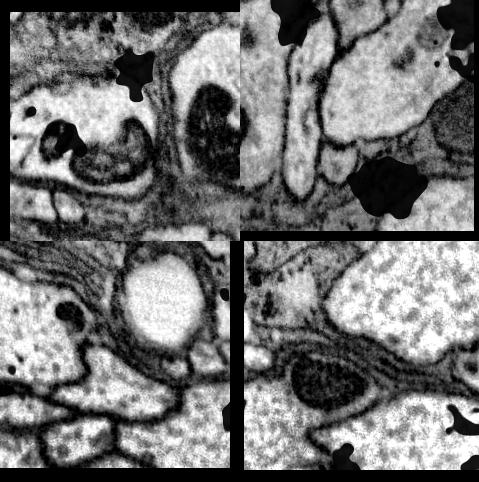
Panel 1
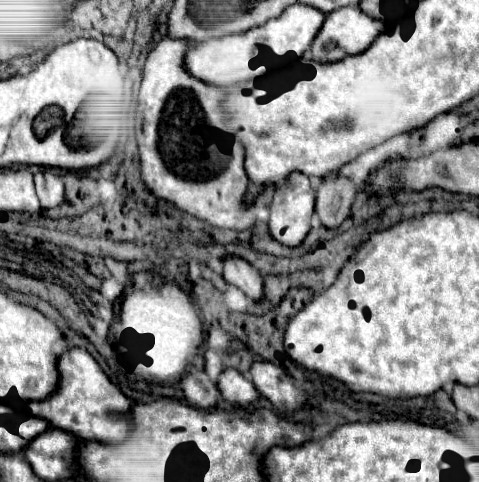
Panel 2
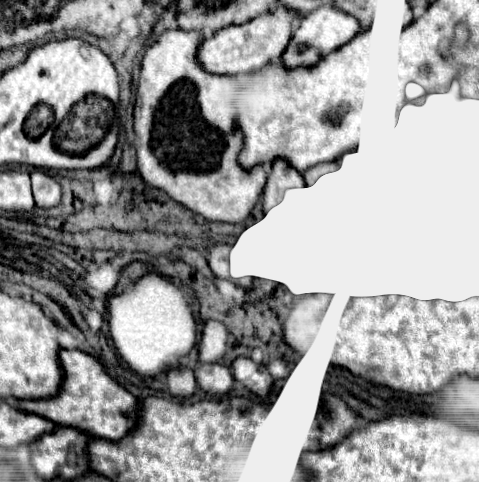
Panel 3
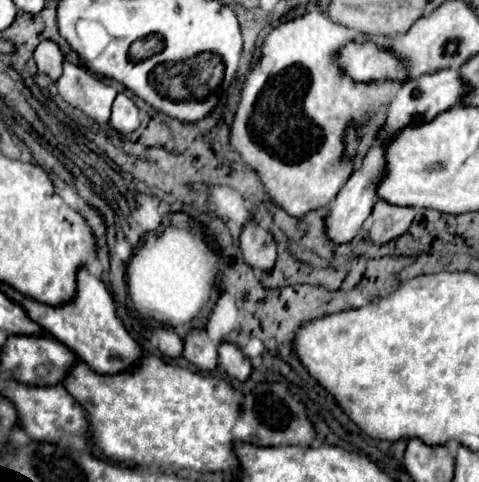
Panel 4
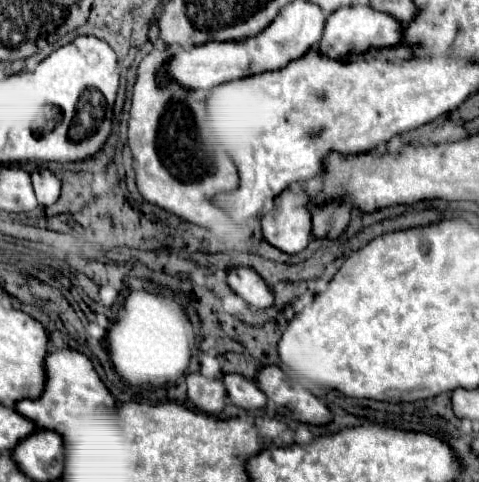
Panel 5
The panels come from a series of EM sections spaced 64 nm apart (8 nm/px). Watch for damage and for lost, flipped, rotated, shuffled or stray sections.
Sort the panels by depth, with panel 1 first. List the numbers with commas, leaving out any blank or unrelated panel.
1, 4, 3, 2, 5

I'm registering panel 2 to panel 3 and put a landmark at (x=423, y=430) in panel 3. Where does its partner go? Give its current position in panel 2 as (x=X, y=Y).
(x=416, y=428)

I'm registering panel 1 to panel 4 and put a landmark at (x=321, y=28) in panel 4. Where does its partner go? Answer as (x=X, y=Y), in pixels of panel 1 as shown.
(x=208, y=46)

